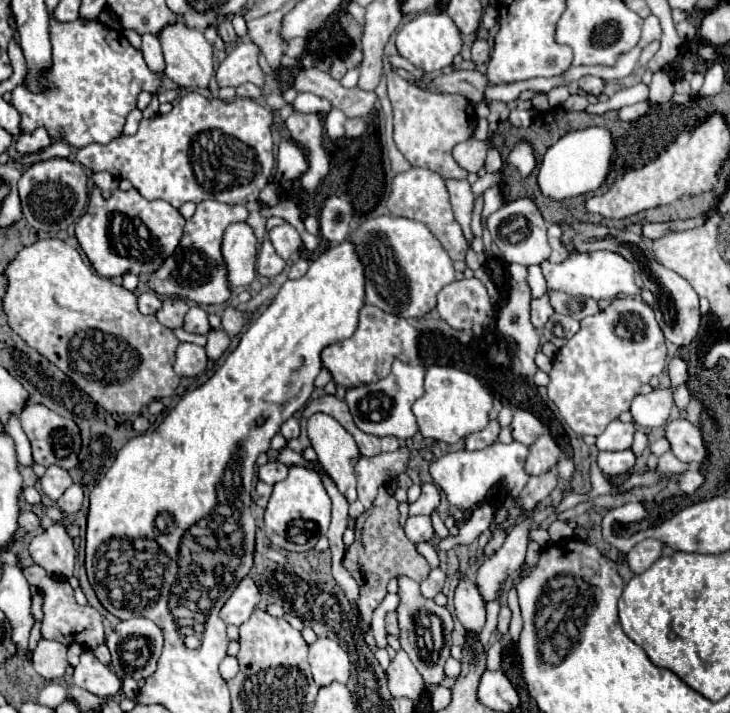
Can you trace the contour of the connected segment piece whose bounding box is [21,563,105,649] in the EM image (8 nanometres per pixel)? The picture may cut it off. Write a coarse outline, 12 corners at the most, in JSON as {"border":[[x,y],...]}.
{"border":[[35,563],[21,569],[43,597],[43,639],[89,649],[103,617],[79,607],[65,579]]}

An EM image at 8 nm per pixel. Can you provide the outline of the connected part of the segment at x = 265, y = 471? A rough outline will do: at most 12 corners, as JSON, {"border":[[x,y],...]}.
{"border":[[277,461],[259,467],[259,479],[275,485],[287,477],[287,467]]}

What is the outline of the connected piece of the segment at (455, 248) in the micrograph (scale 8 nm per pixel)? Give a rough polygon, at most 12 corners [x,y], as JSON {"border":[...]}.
{"border":[[439,173],[395,175],[387,209],[425,223],[453,261],[467,241]]}

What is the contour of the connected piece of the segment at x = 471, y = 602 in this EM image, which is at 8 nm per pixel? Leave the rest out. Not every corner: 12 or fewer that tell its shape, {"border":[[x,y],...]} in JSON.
{"border":[[461,577],[455,609],[461,625],[479,633],[485,603],[469,579]]}

